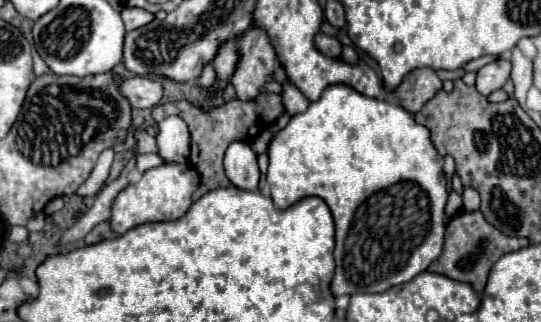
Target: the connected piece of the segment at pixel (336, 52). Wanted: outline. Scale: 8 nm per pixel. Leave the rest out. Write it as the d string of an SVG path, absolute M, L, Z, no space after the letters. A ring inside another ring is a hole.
M318 32L318 34L314 36L314 44L316 44L316 48L318 48L322 54L326 54L326 56L330 56L330 58L338 58L338 56L340 56L342 46L340 46L340 42L338 42L336 38L332 38L332 36L326 36L326 34Z

